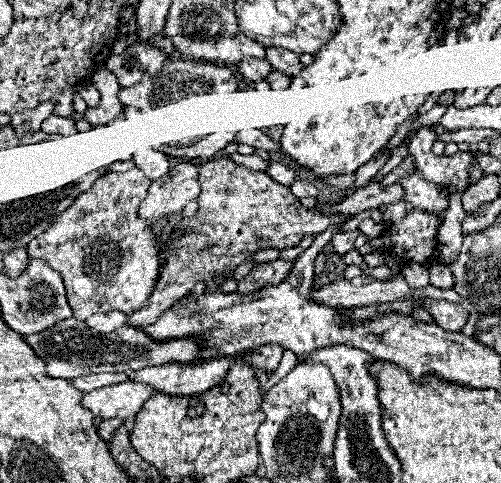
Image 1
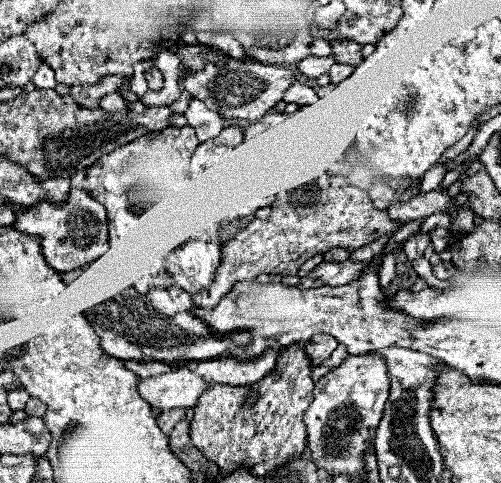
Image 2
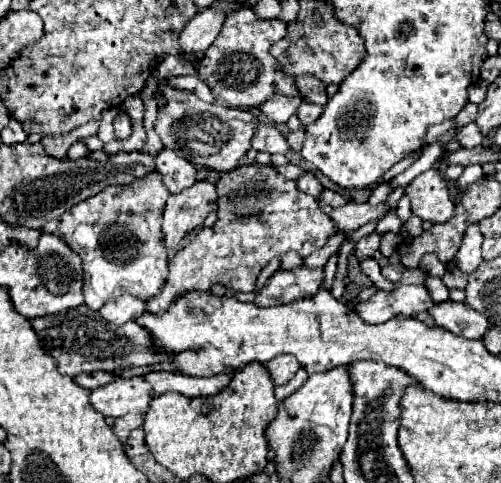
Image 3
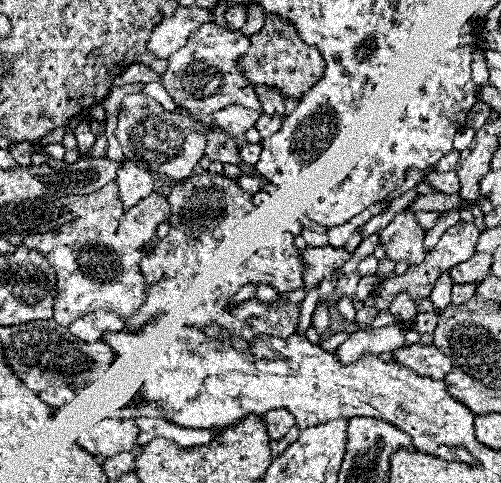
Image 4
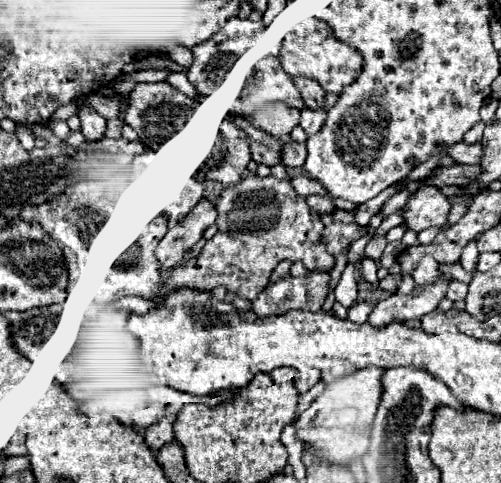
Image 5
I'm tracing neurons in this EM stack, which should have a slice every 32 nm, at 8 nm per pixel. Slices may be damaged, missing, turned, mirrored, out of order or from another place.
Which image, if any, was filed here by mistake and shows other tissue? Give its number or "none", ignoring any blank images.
none

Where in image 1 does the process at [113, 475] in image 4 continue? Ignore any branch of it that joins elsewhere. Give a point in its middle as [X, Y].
[106, 429]

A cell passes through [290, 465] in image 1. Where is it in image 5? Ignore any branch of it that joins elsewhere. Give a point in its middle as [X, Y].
[337, 422]

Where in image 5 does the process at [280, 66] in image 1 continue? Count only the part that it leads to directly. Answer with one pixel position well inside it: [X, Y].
[313, 95]

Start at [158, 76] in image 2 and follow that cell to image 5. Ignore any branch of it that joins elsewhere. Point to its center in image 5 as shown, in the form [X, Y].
[93, 124]

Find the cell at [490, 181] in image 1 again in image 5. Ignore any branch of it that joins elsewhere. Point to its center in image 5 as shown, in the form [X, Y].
[499, 238]

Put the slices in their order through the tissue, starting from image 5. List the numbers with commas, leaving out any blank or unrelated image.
5, 4, 3, 2, 1

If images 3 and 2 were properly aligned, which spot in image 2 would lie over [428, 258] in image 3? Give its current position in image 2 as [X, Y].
[479, 258]

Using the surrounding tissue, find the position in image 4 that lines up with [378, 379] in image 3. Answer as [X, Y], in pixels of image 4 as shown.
[368, 434]

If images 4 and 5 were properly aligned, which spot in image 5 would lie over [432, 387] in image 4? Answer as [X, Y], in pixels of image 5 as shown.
[490, 352]

